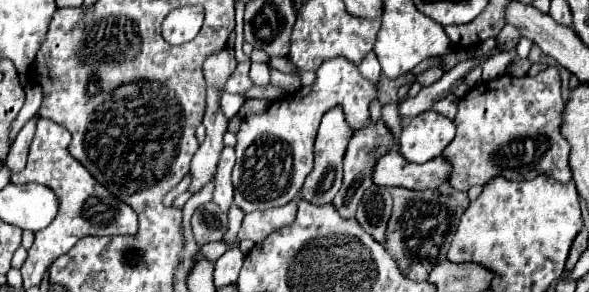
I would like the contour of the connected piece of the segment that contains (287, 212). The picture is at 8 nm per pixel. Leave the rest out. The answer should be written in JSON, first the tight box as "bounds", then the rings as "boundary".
{"bounds":[237,200,297,242],"boundary":[[[293,200],[293,202],[289,202],[285,206],[277,206],[273,210],[247,214],[243,218],[237,240],[263,242],[273,230],[281,230],[285,226],[291,226],[295,222],[295,212],[297,212],[297,204]]]}

